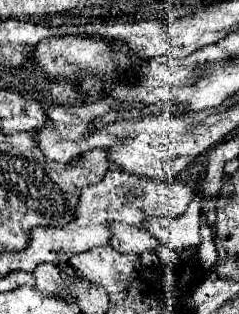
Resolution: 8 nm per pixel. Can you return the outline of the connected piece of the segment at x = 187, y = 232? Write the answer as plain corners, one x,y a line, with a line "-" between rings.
196,197
184,215
176,219
156,217
156,221
148,221
148,233
152,233
160,243
178,253
198,247
202,243
202,237
200,237
200,205
196,205

